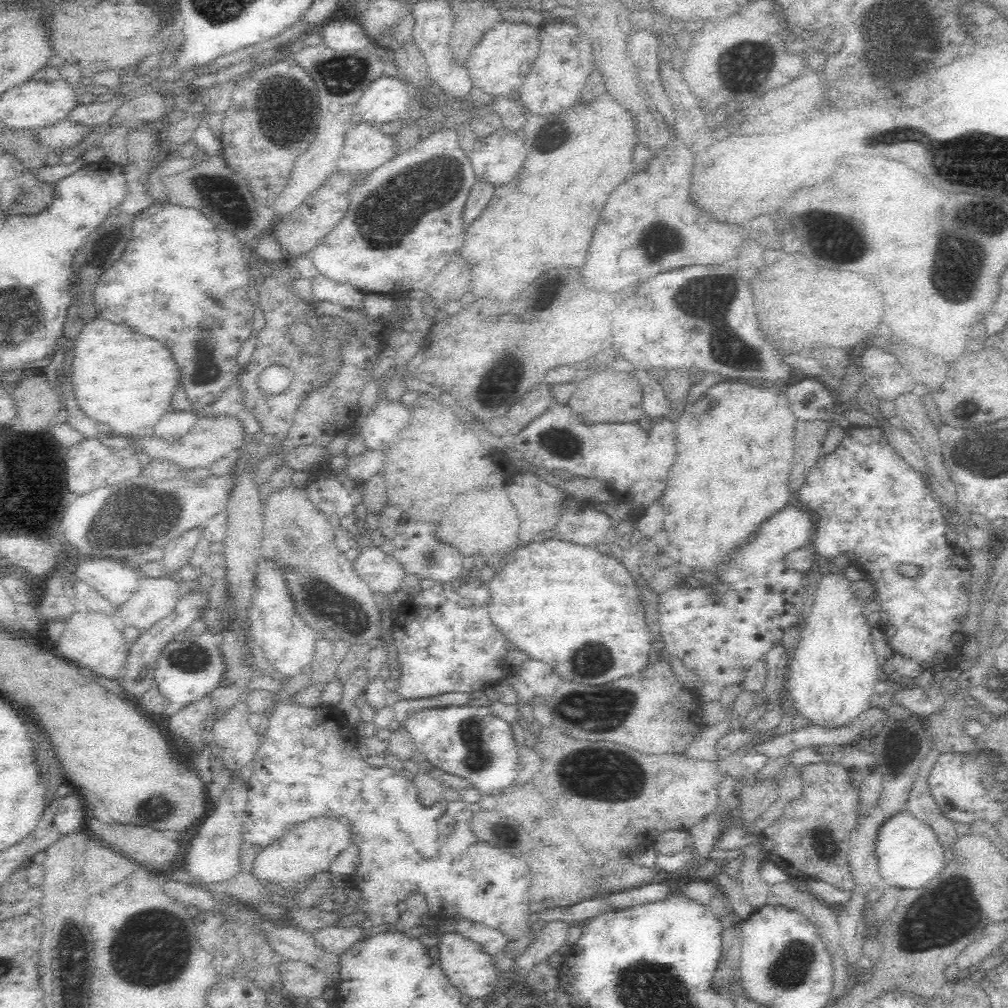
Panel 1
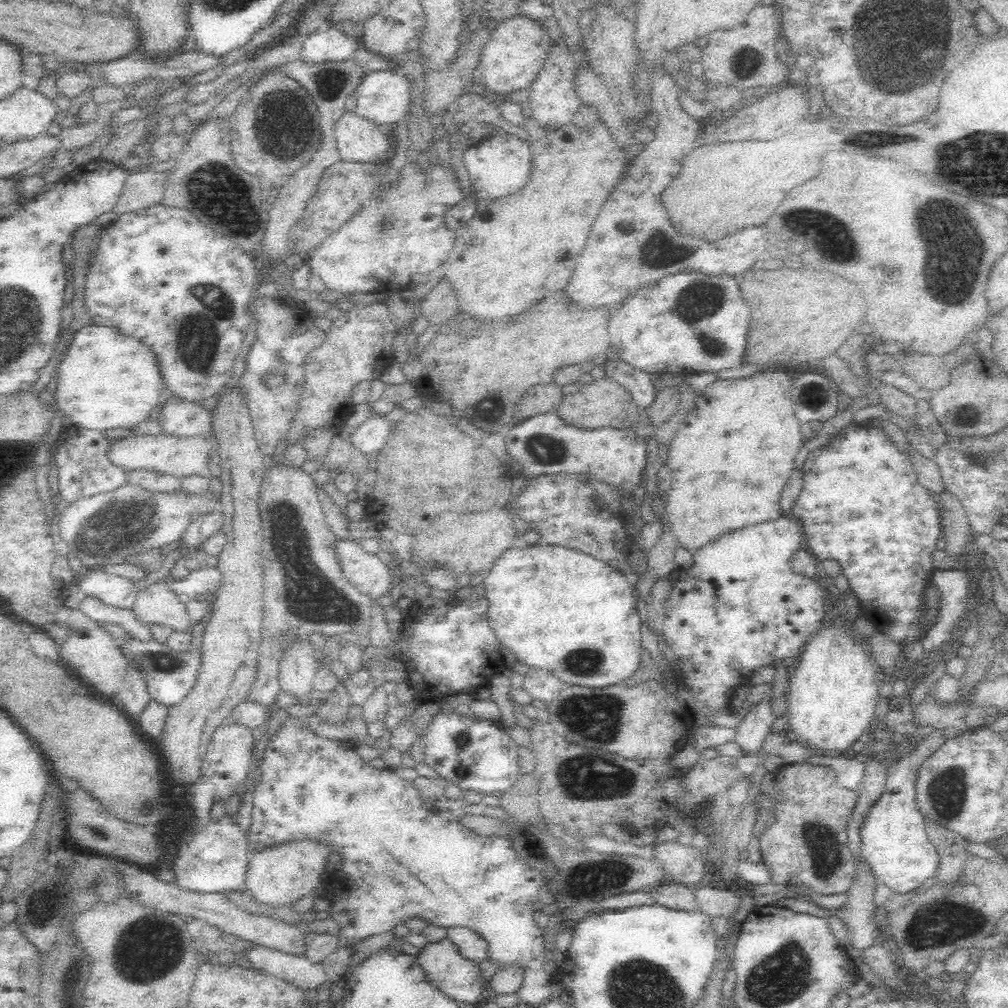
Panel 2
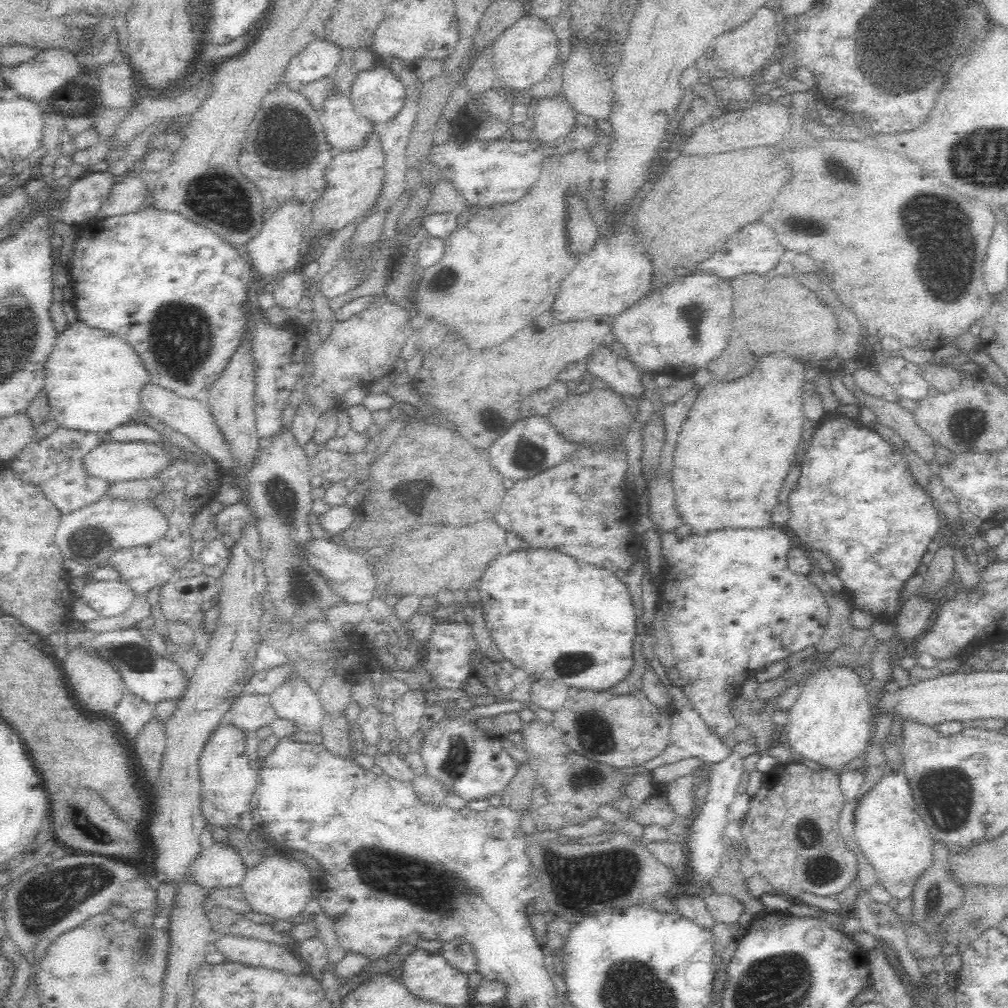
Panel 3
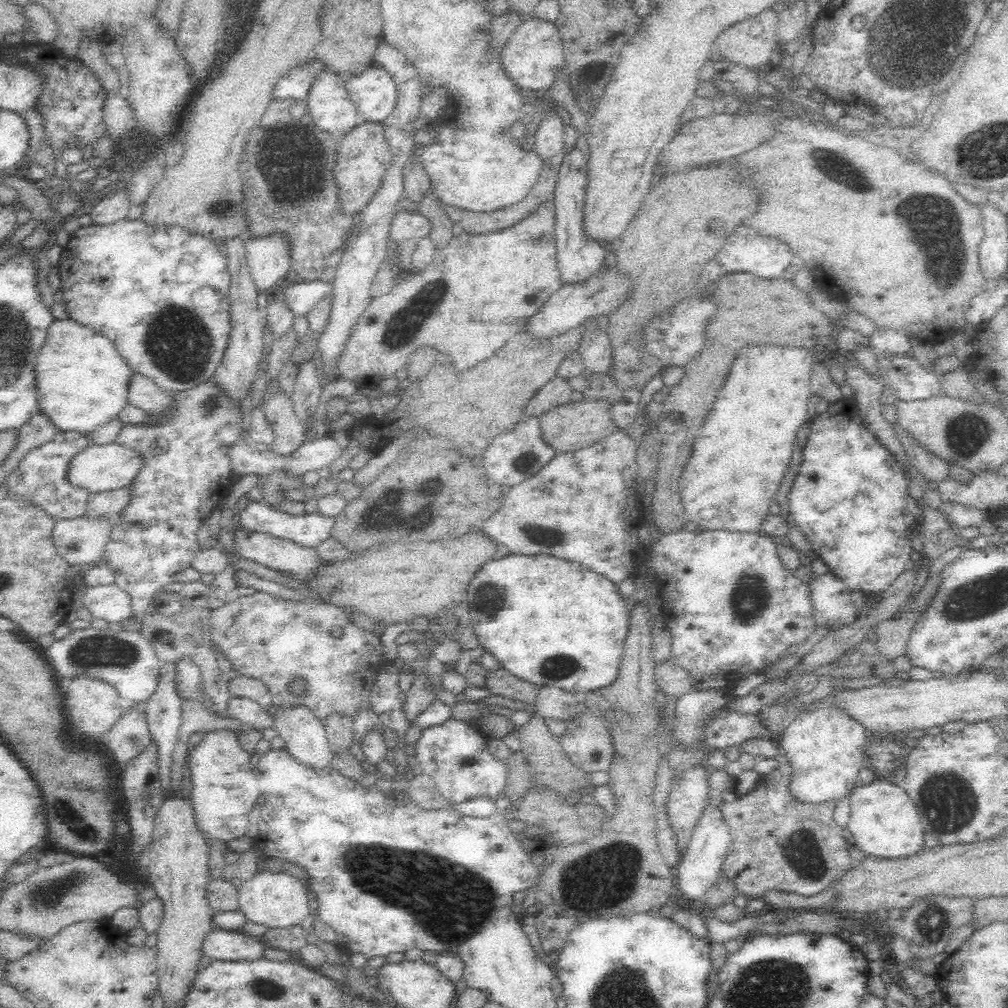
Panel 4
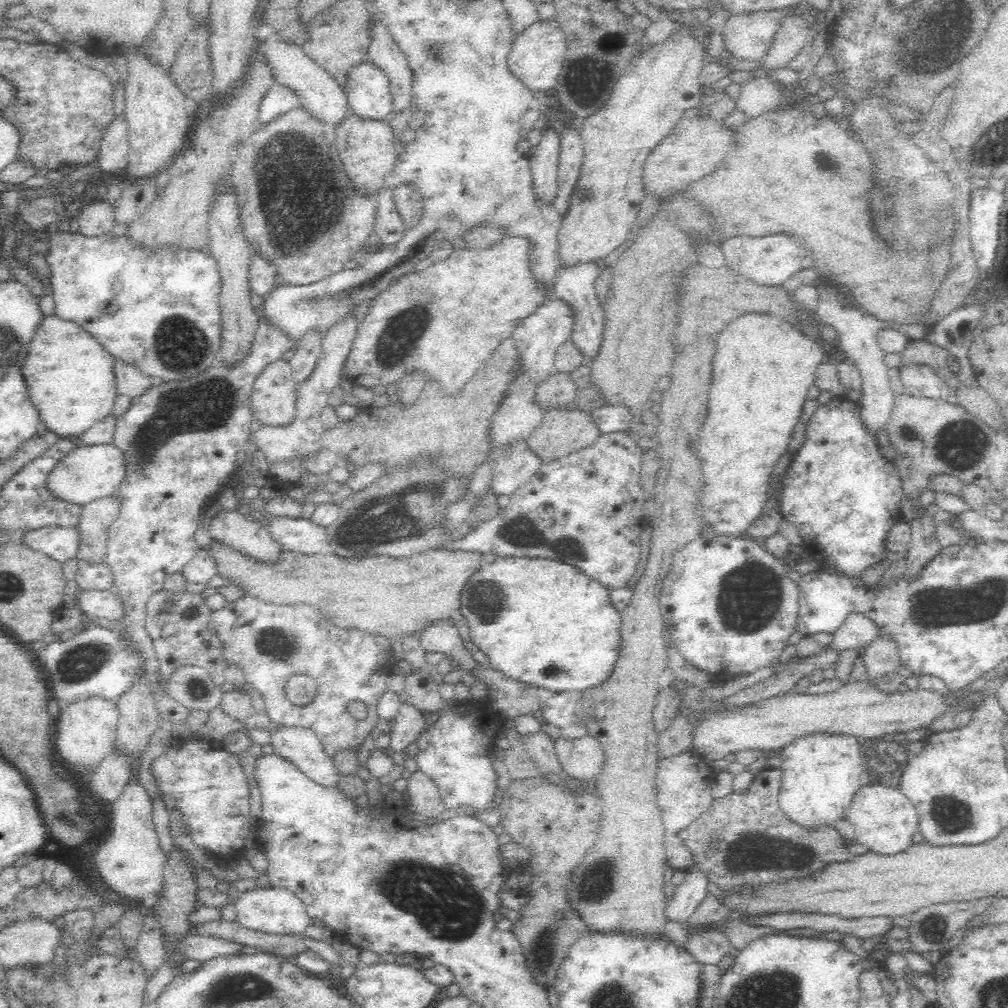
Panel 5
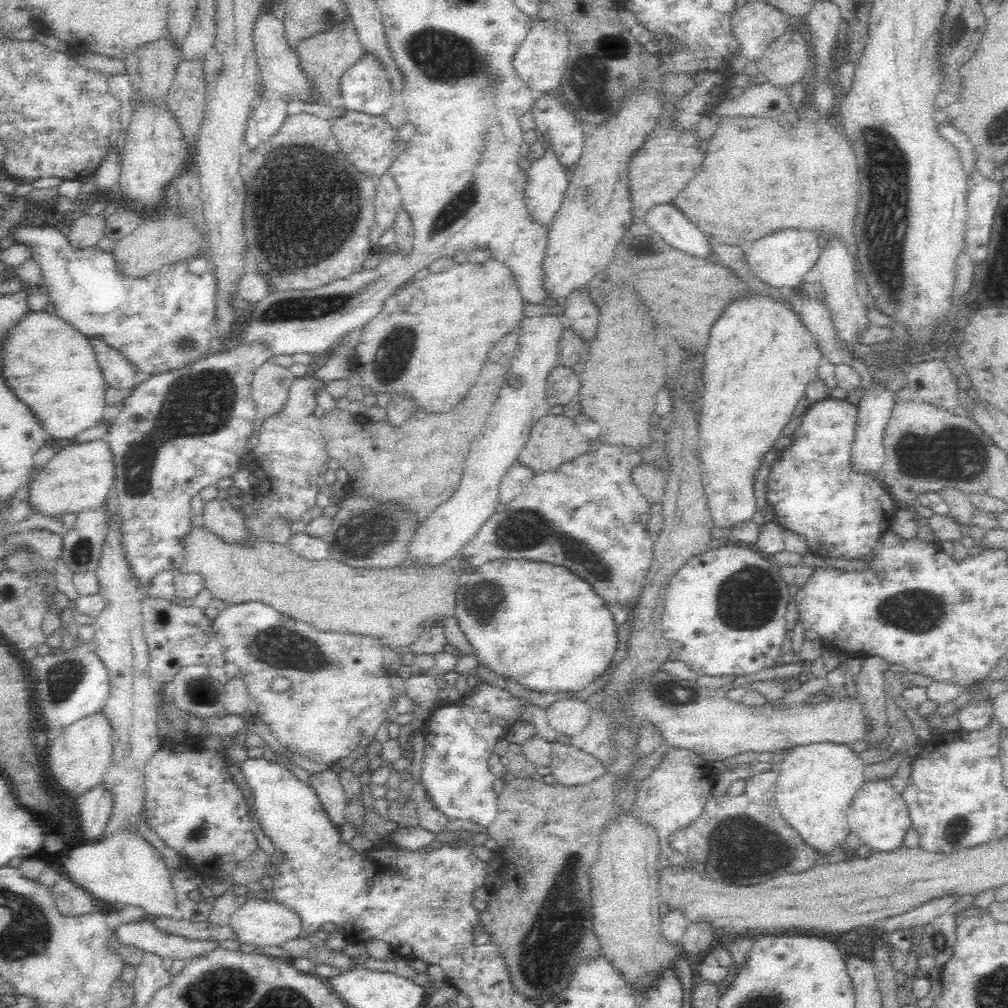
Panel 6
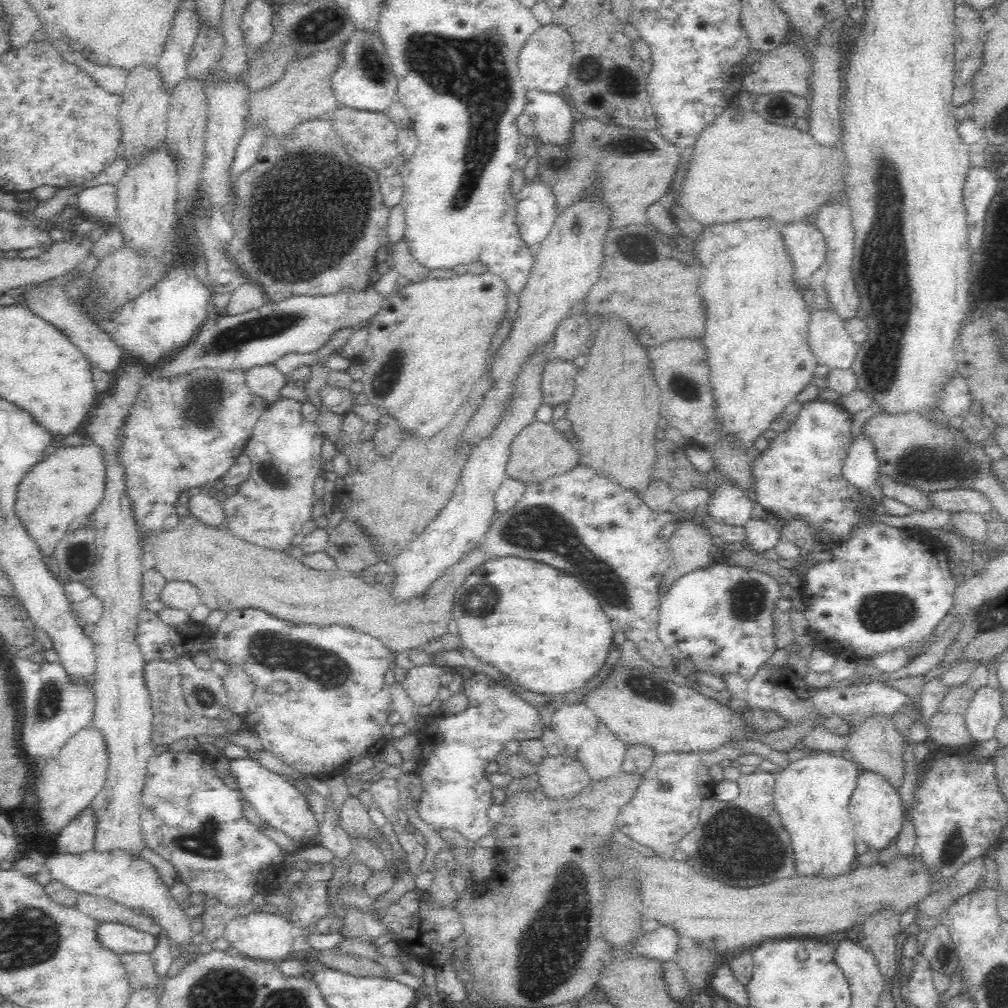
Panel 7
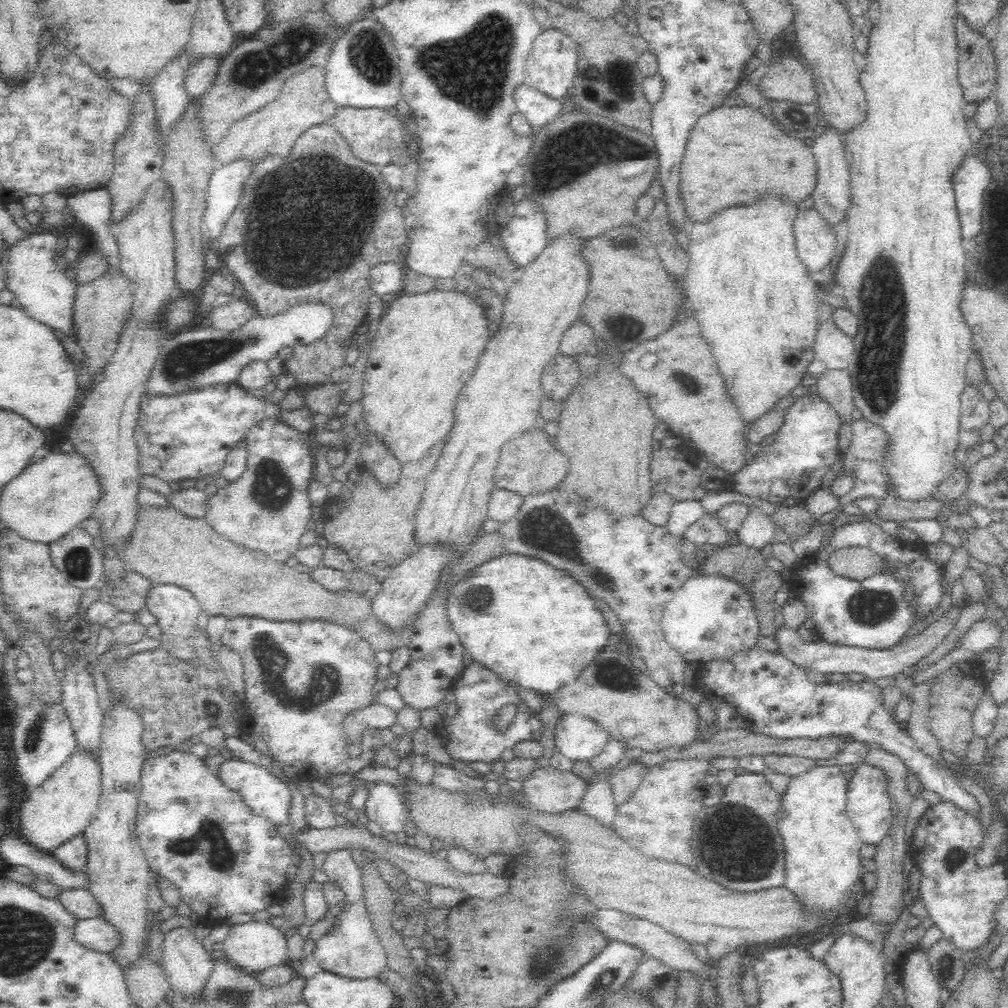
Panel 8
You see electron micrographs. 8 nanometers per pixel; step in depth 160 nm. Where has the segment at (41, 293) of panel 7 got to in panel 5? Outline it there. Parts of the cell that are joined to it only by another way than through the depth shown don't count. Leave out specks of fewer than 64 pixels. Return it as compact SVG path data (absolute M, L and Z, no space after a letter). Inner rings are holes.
M115 362L115 373L118 394L127 396L132 400L140 398L162 383L160 379L144 375L131 364L124 362Z

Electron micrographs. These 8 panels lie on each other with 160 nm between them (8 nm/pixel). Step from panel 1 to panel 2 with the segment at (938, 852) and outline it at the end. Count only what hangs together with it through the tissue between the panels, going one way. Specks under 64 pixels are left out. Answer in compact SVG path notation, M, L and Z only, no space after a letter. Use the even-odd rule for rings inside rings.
M938 731L922 732L916 750L909 757L889 767L886 794L872 807L861 830L861 852L865 859L871 864L879 880L900 898L911 894L928 878L936 876L940 866L938 849L928 840L922 812L917 805L915 785L920 767L944 742L946 741Z

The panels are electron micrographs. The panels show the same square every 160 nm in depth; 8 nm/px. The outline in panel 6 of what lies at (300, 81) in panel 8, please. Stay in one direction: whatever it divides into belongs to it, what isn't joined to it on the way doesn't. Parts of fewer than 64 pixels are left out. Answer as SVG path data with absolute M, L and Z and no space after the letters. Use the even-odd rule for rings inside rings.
M348 9L346 16L340 22L302 38L297 44L302 68L310 75L311 80L320 87L325 100L340 94L342 75L358 60L364 58L364 48L360 42L355 22Z

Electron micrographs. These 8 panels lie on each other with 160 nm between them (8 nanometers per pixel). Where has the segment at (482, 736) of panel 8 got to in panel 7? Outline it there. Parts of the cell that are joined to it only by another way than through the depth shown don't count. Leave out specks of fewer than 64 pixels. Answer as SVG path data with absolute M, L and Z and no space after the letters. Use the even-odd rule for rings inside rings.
M480 672L475 673L470 679L464 679L462 689L470 702L466 710L448 715L435 712L418 730L421 760L416 772L421 776L423 783L421 797L416 805L417 813L424 822L435 826L455 828L471 844L474 844L480 838L489 835L494 826L488 817L488 808L493 803L492 790L494 787L488 780L485 769L487 764L496 760L496 756L509 740L517 739L521 742L526 739L539 738L543 723L539 719L537 710L528 702L507 688L495 684L492 679Z

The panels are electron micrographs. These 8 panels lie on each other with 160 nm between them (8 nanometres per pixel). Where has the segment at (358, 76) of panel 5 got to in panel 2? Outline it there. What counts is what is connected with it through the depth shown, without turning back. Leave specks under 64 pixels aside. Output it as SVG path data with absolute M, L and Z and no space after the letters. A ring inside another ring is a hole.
M390 70L368 74L357 90L358 92L354 94L358 102L356 114L375 122L379 126L382 126L384 122L388 122L388 124L398 122L406 114L408 104L410 104L410 89L406 84L406 79L404 79L404 76L390 74Z

